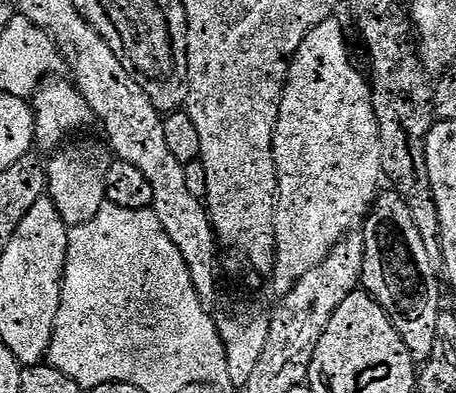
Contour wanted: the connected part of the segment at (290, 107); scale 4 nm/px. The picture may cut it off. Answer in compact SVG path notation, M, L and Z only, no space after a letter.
M333 16L329 20L317 24L317 28L313 28L307 33L305 40L301 40L301 48L297 48L294 58L291 59L291 67L287 73L287 83L283 89L283 99L279 105L279 119L275 129L275 171L279 174L279 205L275 219L275 245L277 249L274 277L294 280L317 268L329 256L331 249L343 241L367 218L376 201L381 190L379 181L382 183L385 175L383 172L383 145L379 135L379 121L371 103L371 91L368 79L364 75L362 78L358 68L351 63L351 54L347 51L347 38L343 35L343 26L338 22L338 17Z

